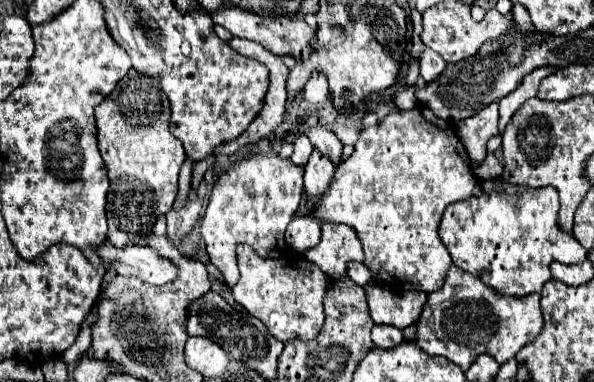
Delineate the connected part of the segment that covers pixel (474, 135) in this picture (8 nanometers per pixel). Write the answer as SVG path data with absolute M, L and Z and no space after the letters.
M497 103L487 105L477 115L462 119L456 123L456 131L465 143L465 149L471 157L471 163L481 165L487 157L485 143L491 135L499 133L499 107Z

